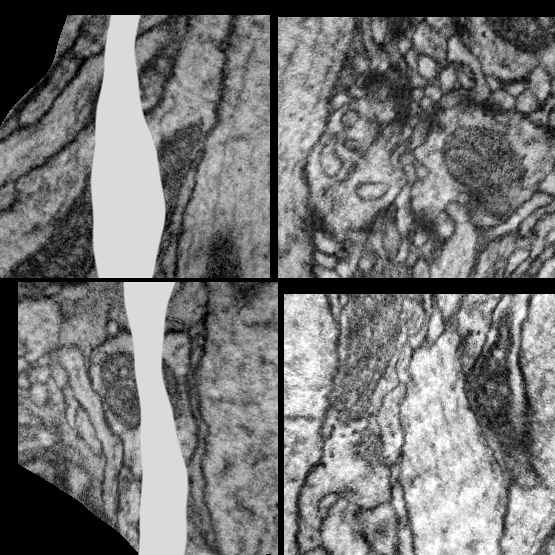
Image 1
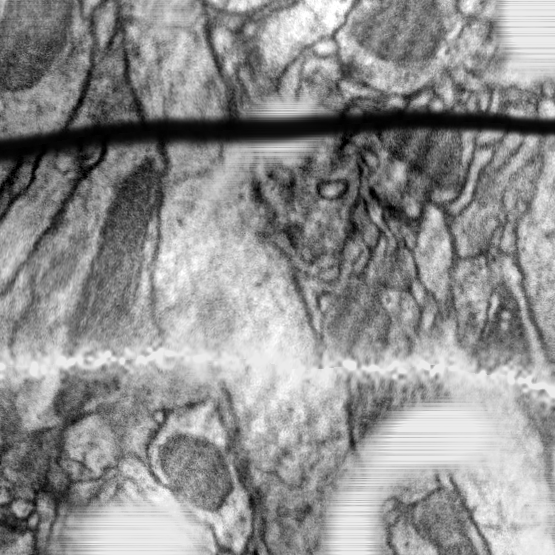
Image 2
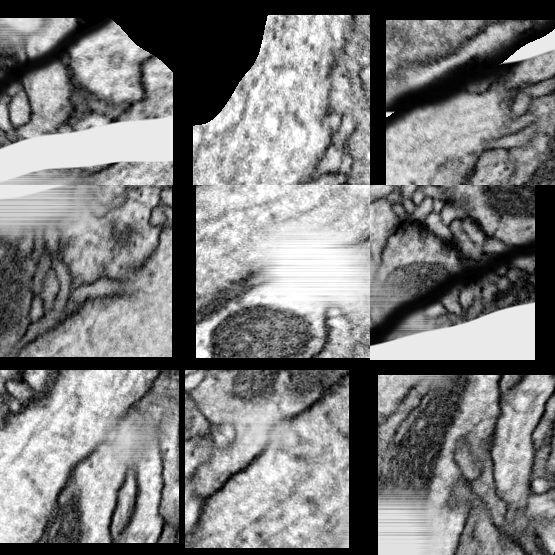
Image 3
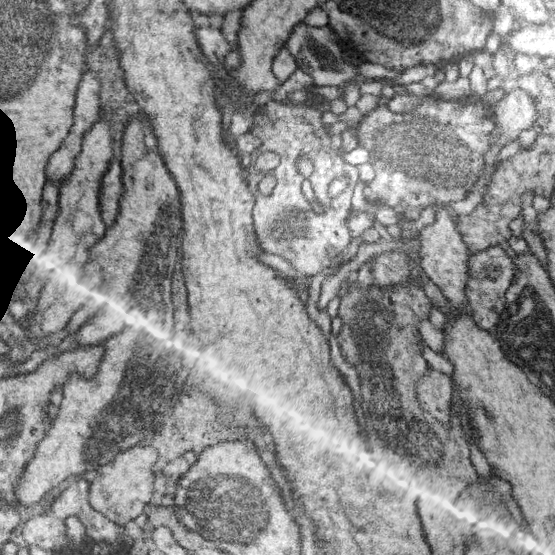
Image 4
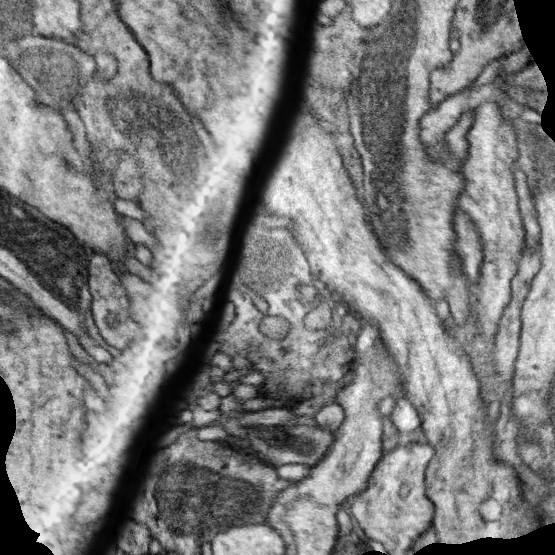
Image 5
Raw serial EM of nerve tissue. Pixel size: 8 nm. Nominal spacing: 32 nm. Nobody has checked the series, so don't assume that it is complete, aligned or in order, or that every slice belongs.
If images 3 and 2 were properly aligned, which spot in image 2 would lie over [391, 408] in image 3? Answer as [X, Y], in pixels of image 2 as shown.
[157, 276]

